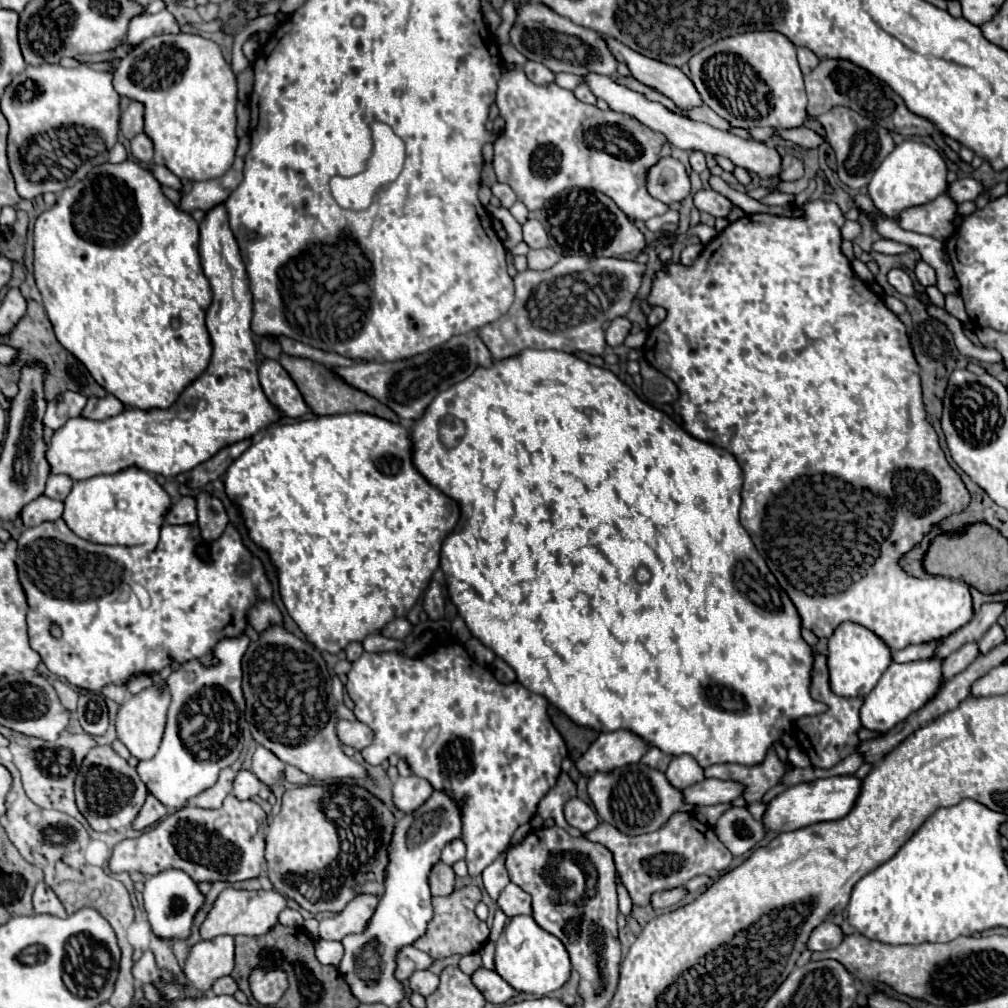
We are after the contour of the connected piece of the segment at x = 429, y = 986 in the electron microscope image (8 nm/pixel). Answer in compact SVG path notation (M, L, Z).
M416 970L412 976L410 976L410 988L422 996L428 996L432 994L436 988L438 988L438 976L432 974L430 970Z

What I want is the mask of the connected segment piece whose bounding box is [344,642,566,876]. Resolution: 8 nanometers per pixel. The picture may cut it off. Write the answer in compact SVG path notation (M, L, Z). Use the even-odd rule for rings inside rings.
M458 642L436 644L422 658L406 658L398 652L364 652L352 664L344 688L356 704L356 718L374 730L374 744L362 750L370 766L380 766L396 754L406 758L412 772L426 778L434 790L446 790L462 800L462 840L468 848L466 864L470 876L482 874L506 850L516 828L536 814L540 798L556 784L566 744L546 712L548 700L518 682L500 684Z

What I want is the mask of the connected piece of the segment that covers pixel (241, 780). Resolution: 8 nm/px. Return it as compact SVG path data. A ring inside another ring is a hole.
M242 768L242 770L236 774L236 778L234 778L234 794L236 794L240 800L256 796L262 786L264 786L264 784L254 776L254 772L244 770L244 768Z

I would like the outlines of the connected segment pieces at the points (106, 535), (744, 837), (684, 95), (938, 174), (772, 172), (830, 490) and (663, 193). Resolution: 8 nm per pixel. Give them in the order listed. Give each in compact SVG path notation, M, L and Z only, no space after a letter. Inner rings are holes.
M128 468L124 472L118 474L110 474L110 476L92 476L90 480L78 480L74 482L72 492L68 494L68 498L64 500L64 522L68 524L68 528L90 542L96 544L108 544L108 546L144 546L148 552L152 552L158 546L158 536L162 530L162 524L166 520L166 512L170 512L170 496L168 492L154 480L152 474L142 472L138 468Z
M734 806L726 810L716 822L716 836L734 856L746 854L764 838L764 834L764 826L754 820L746 808Z
M600 34L600 36L602 36L602 40L606 40L614 58L618 62L624 62L630 68L630 74L638 82L642 82L650 88L656 88L660 94L668 96L680 108L694 108L694 106L702 104L702 98L696 92L694 84L680 68L646 58L646 56L634 52L632 48L624 46L622 42L614 40L612 36L606 36L606 34Z
M904 140L878 166L878 170L874 172L874 176L868 184L868 194L870 194L872 202L876 204L876 208L884 216L890 218L890 216L896 216L904 208L926 204L926 202L934 200L936 196L944 194L946 186L948 186L946 172L948 172L946 162L938 150L934 150L932 146L928 146L924 142Z
M590 72L590 76L582 76L582 78L584 78L584 84L592 90L592 94L596 98L602 98L602 100L608 102L610 110L620 112L620 114L634 116L638 122L642 122L650 130L662 132L666 136L666 140L670 144L674 144L676 148L680 148L680 150L688 150L688 152L700 150L704 154L720 154L720 156L726 156L736 166L740 166L740 168L744 168L744 170L748 170L748 172L752 172L752 174L756 174L756 176L760 176L764 180L774 180L774 178L780 178L780 174L782 174L782 158L780 158L780 154L776 152L776 148L770 148L764 142L746 140L746 138L736 136L732 132L724 132L724 130L712 128L706 122L694 122L694 120L690 120L686 116L680 116L680 114L668 110L660 102L648 100L644 94L630 90L628 86L616 82L610 76L598 76L596 72Z
M810 200L800 210L802 216L746 214L740 220L730 222L724 232L710 240L694 264L684 266L680 262L666 262L656 272L648 304L666 308L668 316L664 322L648 332L648 340L642 348L644 358L650 362L650 366L666 374L678 386L680 398L672 406L674 412L682 416L686 432L690 432L698 440L728 450L742 466L744 488L740 524L750 534L754 546L766 560L778 584L794 602L804 628L812 630L818 638L830 638L838 624L846 620L856 622L882 638L890 650L902 650L910 644L924 644L948 638L952 632L966 626L970 622L970 616L974 614L968 584L952 578L910 578L898 566L898 558L908 552L916 542L920 542L922 534L926 534L940 518L962 510L970 502L970 494L962 478L946 462L946 456L938 446L936 430L926 420L918 362L914 360L914 352L906 336L906 326L894 312L886 308L884 300L874 294L870 286L852 270L850 260L840 248L840 230L846 222L842 210L838 208L838 204L824 200Z
M662 158L648 172L648 194L660 202L680 202L690 192L690 178L686 168L676 158Z

